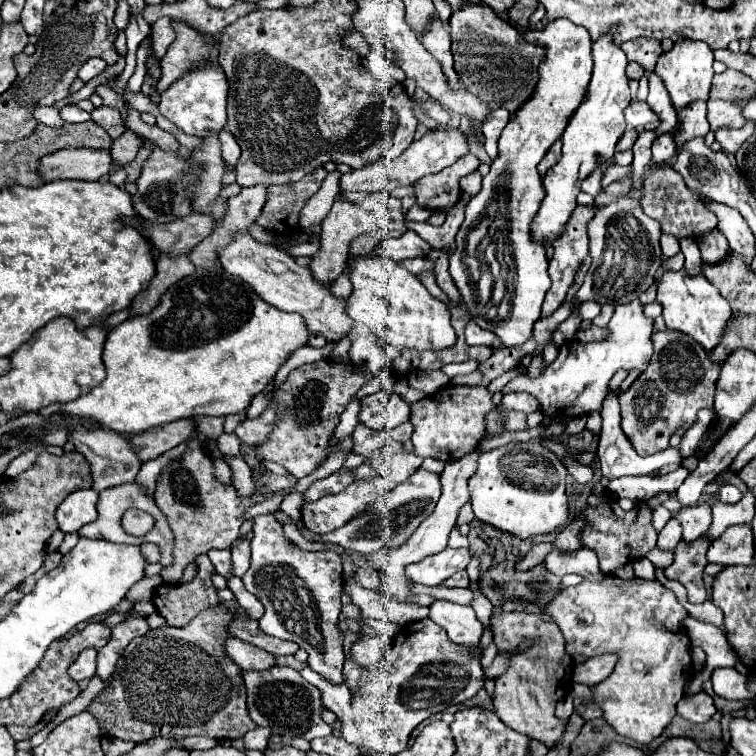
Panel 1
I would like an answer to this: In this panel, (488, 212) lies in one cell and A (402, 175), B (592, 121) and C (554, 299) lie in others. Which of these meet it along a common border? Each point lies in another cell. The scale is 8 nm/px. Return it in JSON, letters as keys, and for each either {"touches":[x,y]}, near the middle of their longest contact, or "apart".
{"A":"apart","B":{"touches":[586,90]},"C":{"touches":[547,290]}}

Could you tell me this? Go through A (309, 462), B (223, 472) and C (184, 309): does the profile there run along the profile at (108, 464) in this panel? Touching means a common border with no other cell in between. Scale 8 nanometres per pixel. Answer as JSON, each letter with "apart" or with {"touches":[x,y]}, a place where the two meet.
{"A":"apart","B":"apart","C":{"touches":[106,429]}}

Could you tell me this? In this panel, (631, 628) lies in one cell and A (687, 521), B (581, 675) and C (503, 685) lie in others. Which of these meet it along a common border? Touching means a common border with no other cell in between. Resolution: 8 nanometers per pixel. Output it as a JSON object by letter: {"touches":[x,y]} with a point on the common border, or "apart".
{"A":"apart","B":{"touches":[613,668]},"C":{"touches":[563,639]}}

